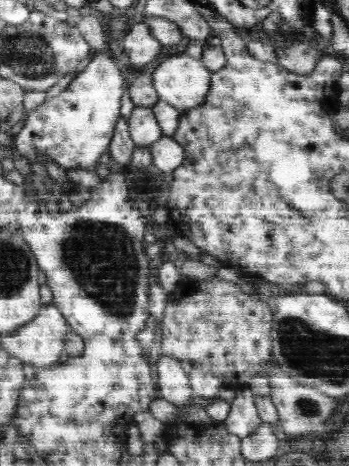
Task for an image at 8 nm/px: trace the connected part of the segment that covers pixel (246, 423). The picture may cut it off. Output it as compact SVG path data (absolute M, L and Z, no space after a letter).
M248 386L235 391L235 396L230 401L230 412L223 421L226 429L244 438L262 424L258 409L254 404L254 395Z

